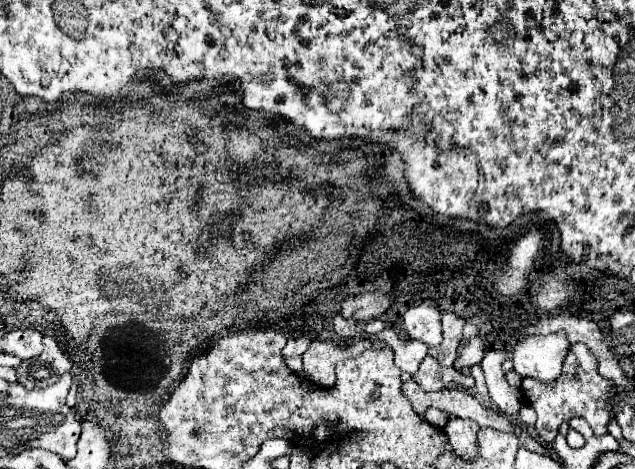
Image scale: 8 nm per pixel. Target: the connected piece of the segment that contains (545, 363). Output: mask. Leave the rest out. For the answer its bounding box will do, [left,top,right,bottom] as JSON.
[514,330,570,382]

